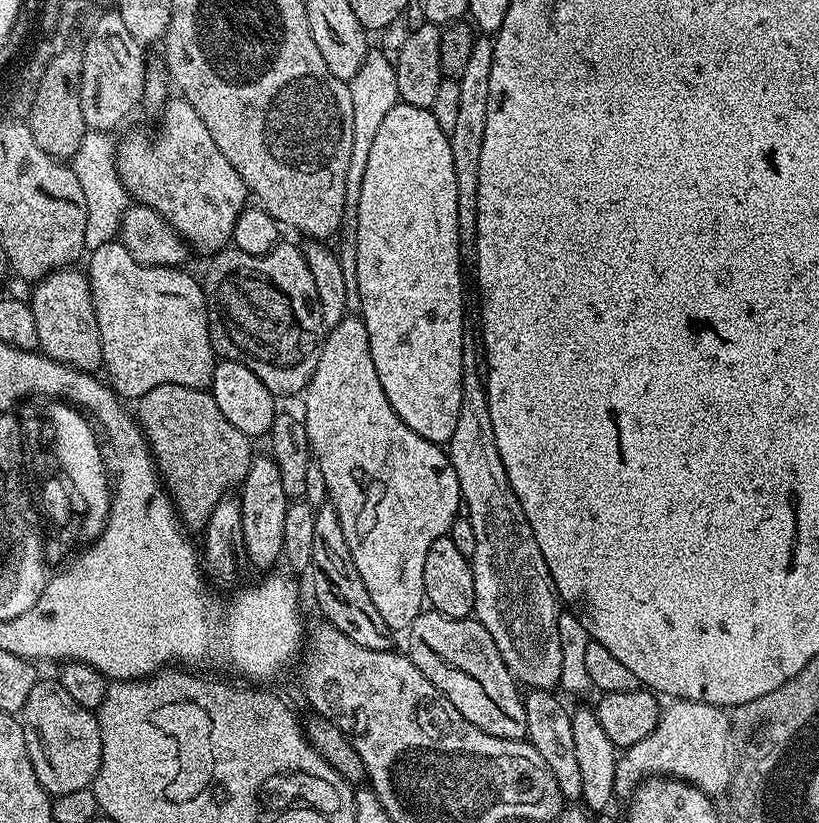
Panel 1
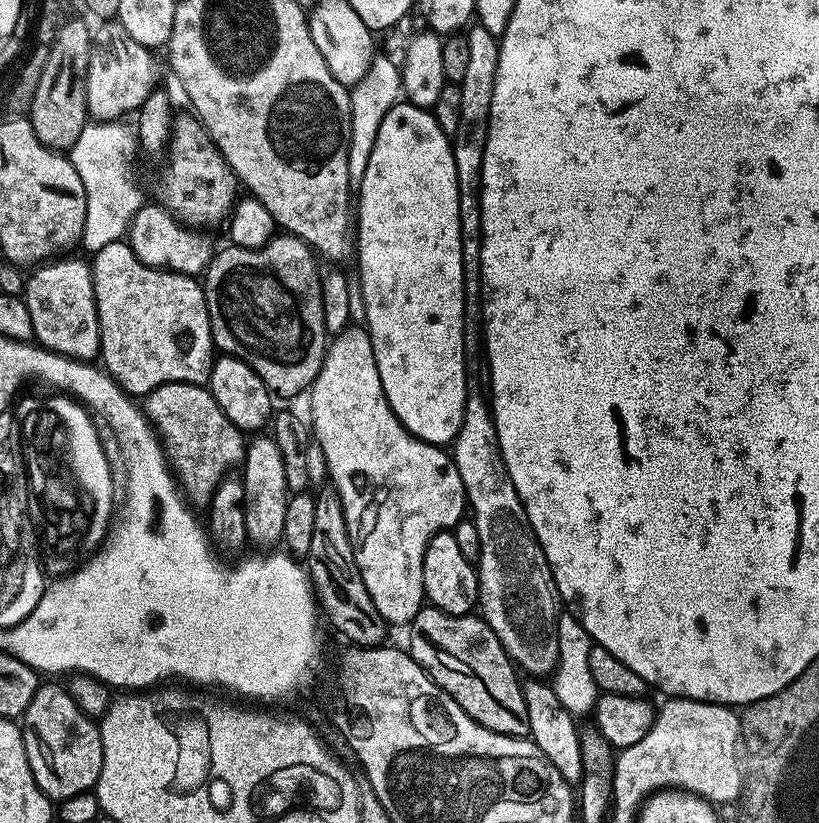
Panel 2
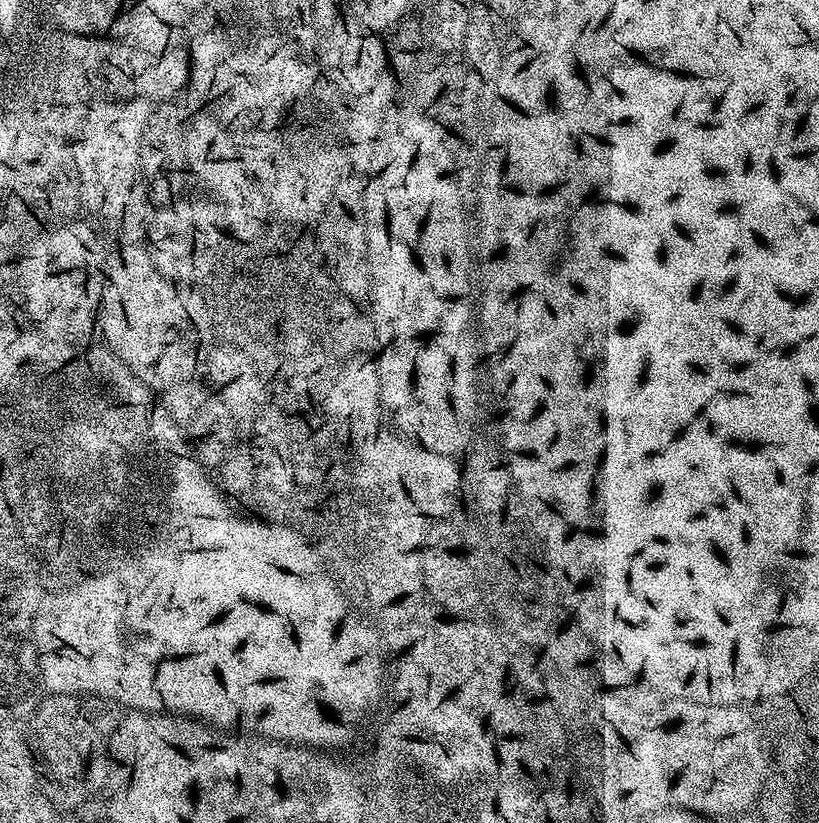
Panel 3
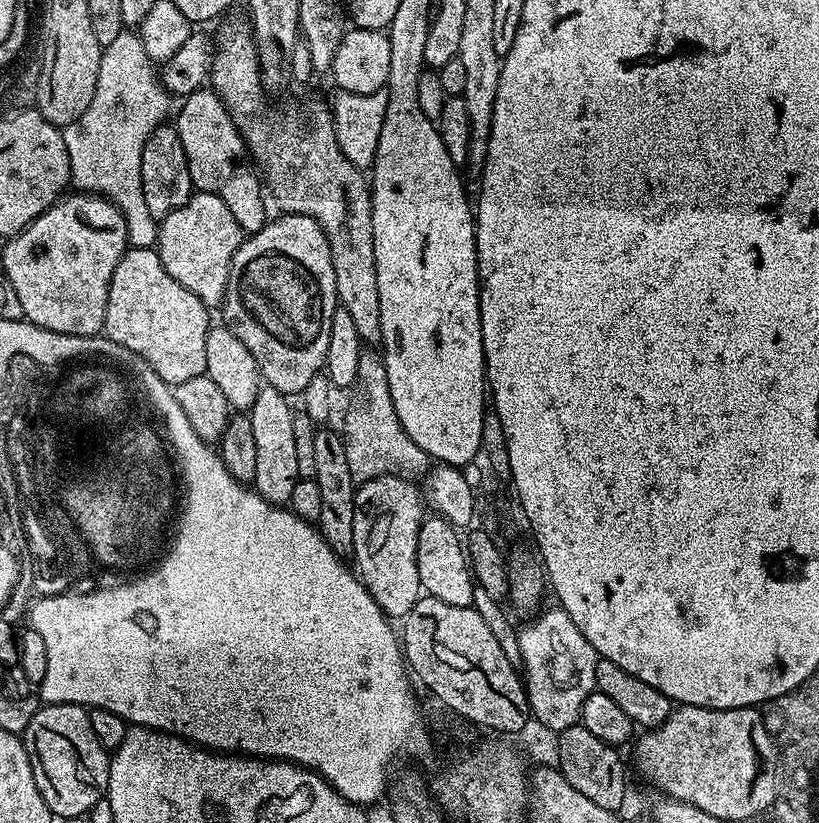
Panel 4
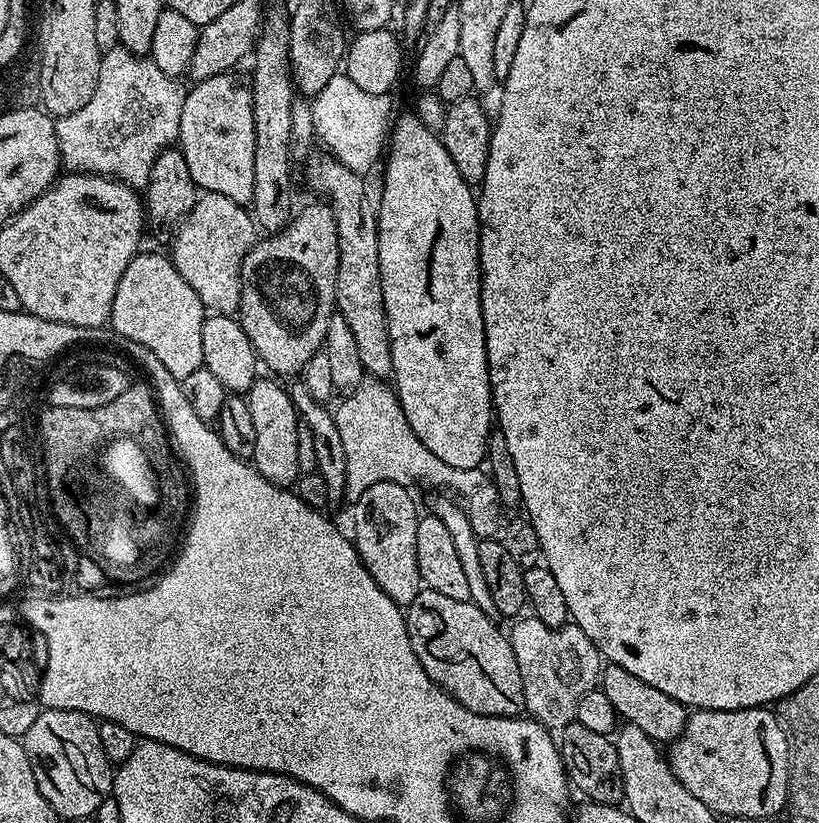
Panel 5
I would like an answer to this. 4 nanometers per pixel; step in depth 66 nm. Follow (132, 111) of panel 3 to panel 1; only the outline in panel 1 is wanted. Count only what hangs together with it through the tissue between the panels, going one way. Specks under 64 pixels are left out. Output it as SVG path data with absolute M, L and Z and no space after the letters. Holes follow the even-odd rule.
M85 131L82 146L78 146L70 161L72 173L82 185L82 194L86 197L86 238L85 249L91 250L103 244L113 243L117 239L124 213L130 207L128 191L122 186L116 169L117 141L107 132Z

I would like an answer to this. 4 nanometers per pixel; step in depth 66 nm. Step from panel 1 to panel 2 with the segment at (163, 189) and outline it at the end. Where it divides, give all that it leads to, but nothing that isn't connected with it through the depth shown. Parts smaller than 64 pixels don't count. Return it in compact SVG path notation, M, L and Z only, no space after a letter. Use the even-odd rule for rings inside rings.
M177 115L172 126L172 139L168 159L168 174L164 192L168 195L167 207L181 221L190 226L216 224L231 213L237 199L238 181L231 166L224 160L216 143L208 136L204 125L195 115Z

